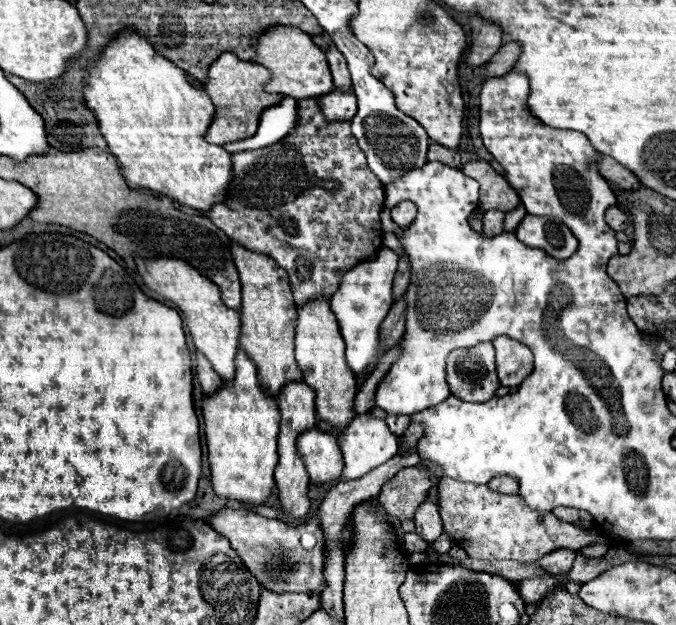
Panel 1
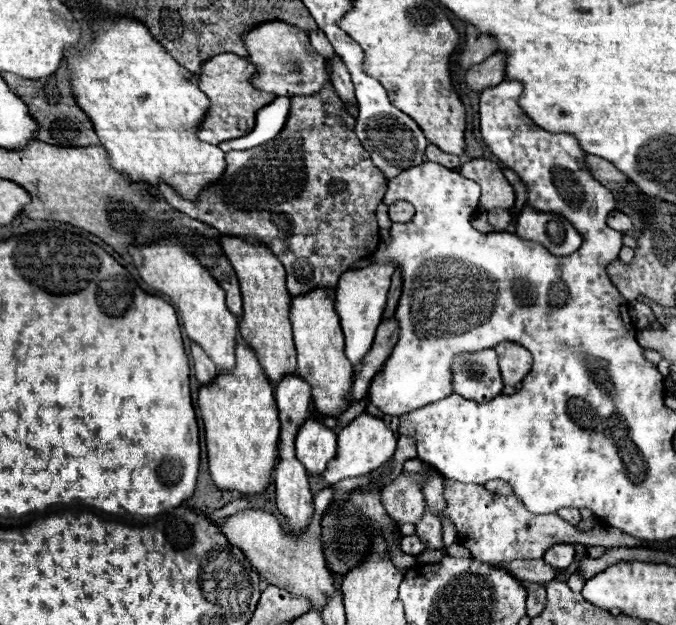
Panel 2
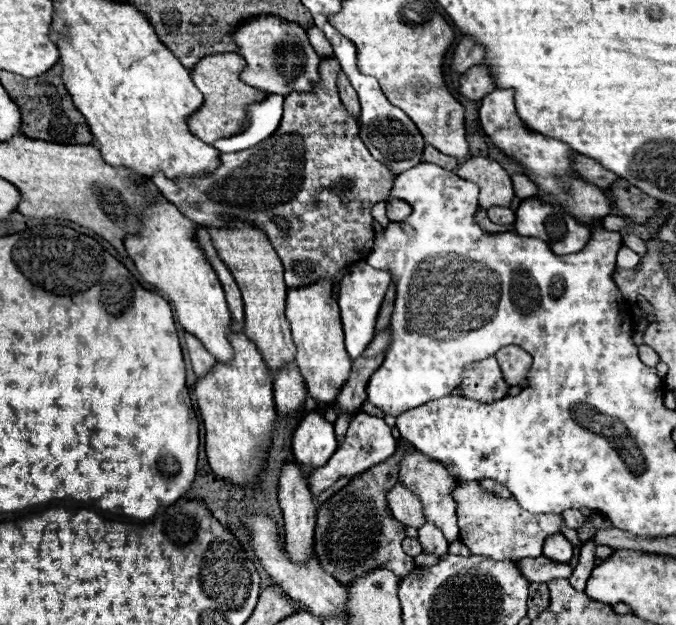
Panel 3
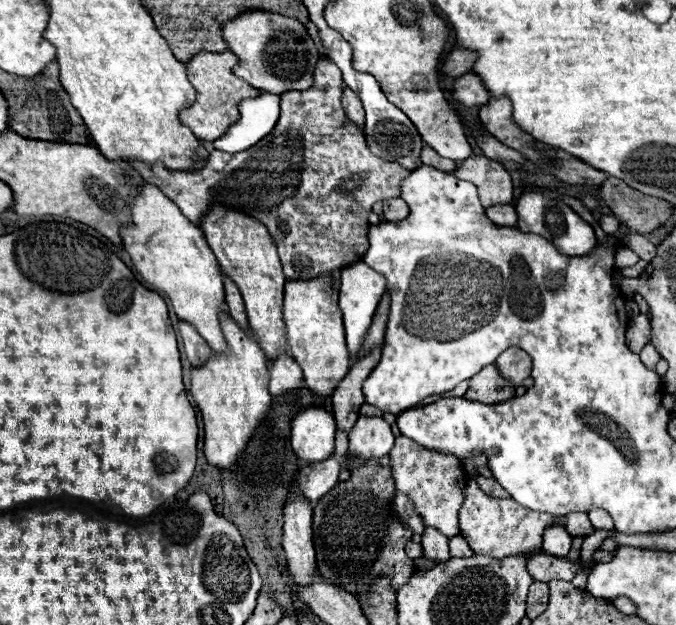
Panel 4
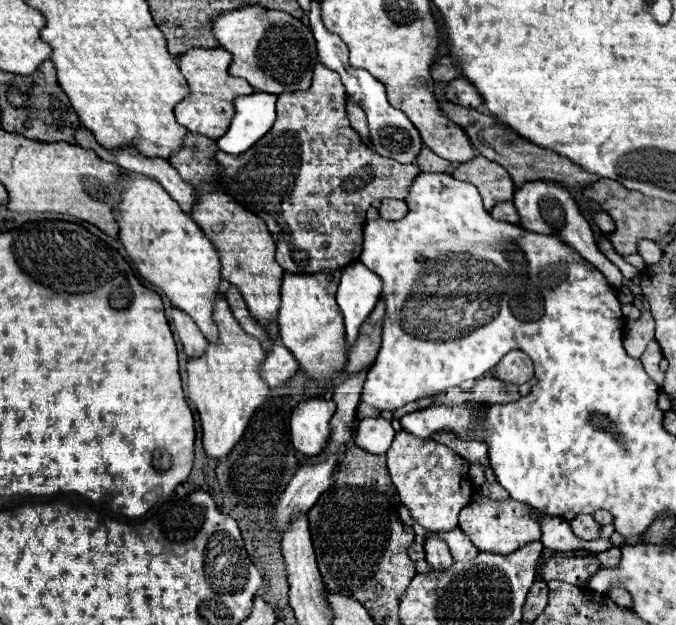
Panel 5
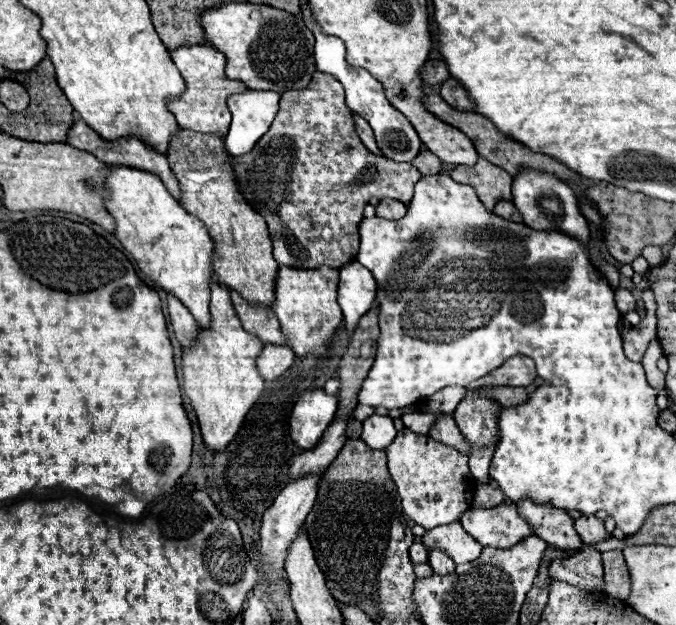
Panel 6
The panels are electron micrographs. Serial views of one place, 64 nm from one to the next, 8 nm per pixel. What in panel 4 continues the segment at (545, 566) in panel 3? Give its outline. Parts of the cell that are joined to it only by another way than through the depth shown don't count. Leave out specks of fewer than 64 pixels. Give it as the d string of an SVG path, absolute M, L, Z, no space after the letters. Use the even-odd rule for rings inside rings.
M536 554L528 558L526 562L528 572L538 582L550 582L550 580L572 580L574 574L580 570L580 564L572 564L566 558L552 558L546 554Z

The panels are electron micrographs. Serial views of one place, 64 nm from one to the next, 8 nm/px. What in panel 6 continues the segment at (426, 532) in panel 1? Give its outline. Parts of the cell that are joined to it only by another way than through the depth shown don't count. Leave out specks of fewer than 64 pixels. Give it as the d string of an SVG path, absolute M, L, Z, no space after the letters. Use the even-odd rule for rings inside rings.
M430 548L428 550L428 564L432 566L432 570L436 574L450 574L454 570L454 566L456 566L450 560L450 556L444 550L440 550L440 548Z

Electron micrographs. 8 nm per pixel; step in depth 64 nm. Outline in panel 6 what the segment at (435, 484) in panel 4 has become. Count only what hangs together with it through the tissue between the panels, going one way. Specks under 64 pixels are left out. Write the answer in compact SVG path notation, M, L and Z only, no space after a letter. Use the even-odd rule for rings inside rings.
M400 430L392 446L386 450L388 470L402 498L404 514L416 524L432 530L436 526L448 526L458 522L460 516L470 508L474 498L476 482L468 470L468 456L432 440L430 436L418 436L410 430Z

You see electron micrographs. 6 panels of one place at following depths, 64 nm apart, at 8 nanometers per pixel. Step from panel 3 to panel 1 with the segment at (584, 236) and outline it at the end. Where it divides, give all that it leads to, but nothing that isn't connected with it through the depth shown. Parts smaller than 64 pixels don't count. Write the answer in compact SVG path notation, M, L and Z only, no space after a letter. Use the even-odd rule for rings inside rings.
M526 214L516 230L516 236L526 246L544 250L556 260L570 258L578 248L578 240L574 238L574 234L562 222L550 220L546 216Z

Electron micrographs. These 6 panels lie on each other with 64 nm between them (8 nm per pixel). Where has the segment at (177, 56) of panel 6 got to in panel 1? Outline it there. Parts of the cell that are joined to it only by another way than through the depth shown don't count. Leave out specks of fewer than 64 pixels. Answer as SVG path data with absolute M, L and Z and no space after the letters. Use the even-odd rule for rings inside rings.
M222 54L208 70L208 82L204 84L206 92L210 94L214 106L216 106L216 114L214 120L208 128L206 140L210 144L228 144L228 142L236 142L236 140L244 140L256 134L258 130L258 122L260 122L260 114L270 108L276 106L284 100L282 94L268 94L264 92L266 82L270 80L270 70L254 64L254 62L244 62L240 58L236 58L234 54Z

